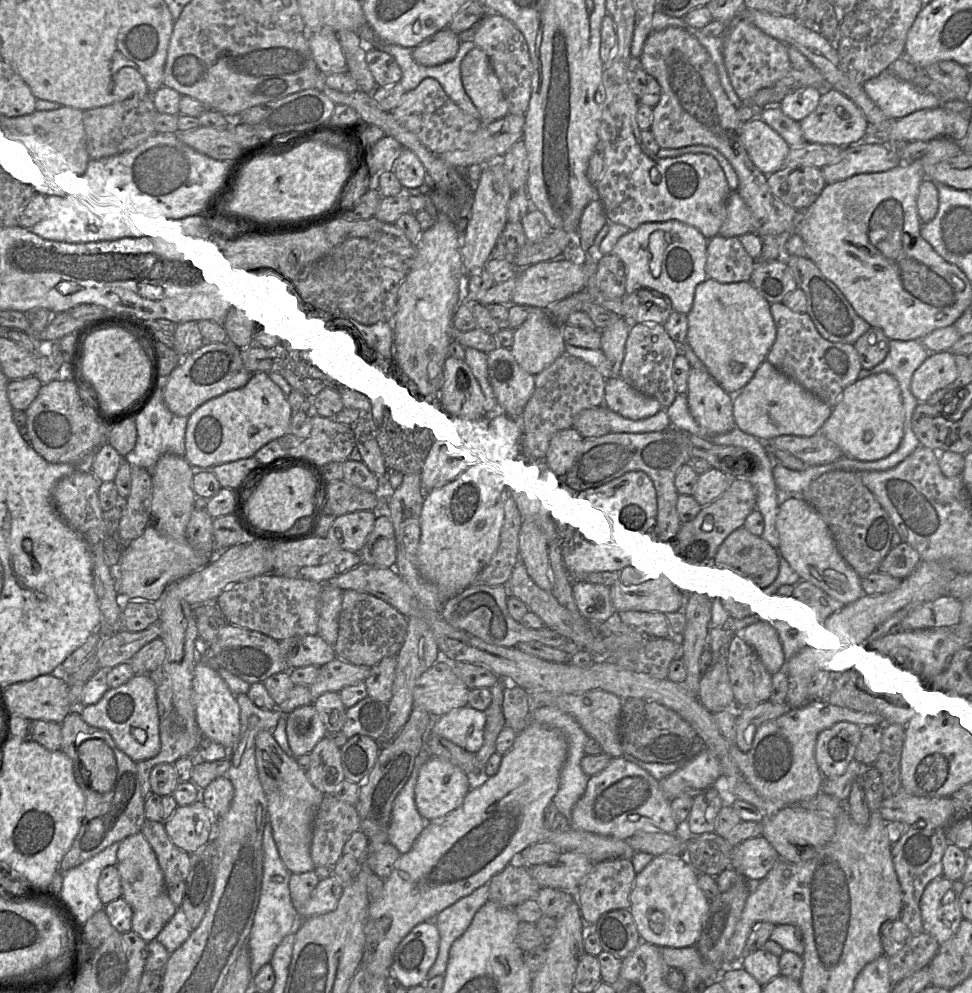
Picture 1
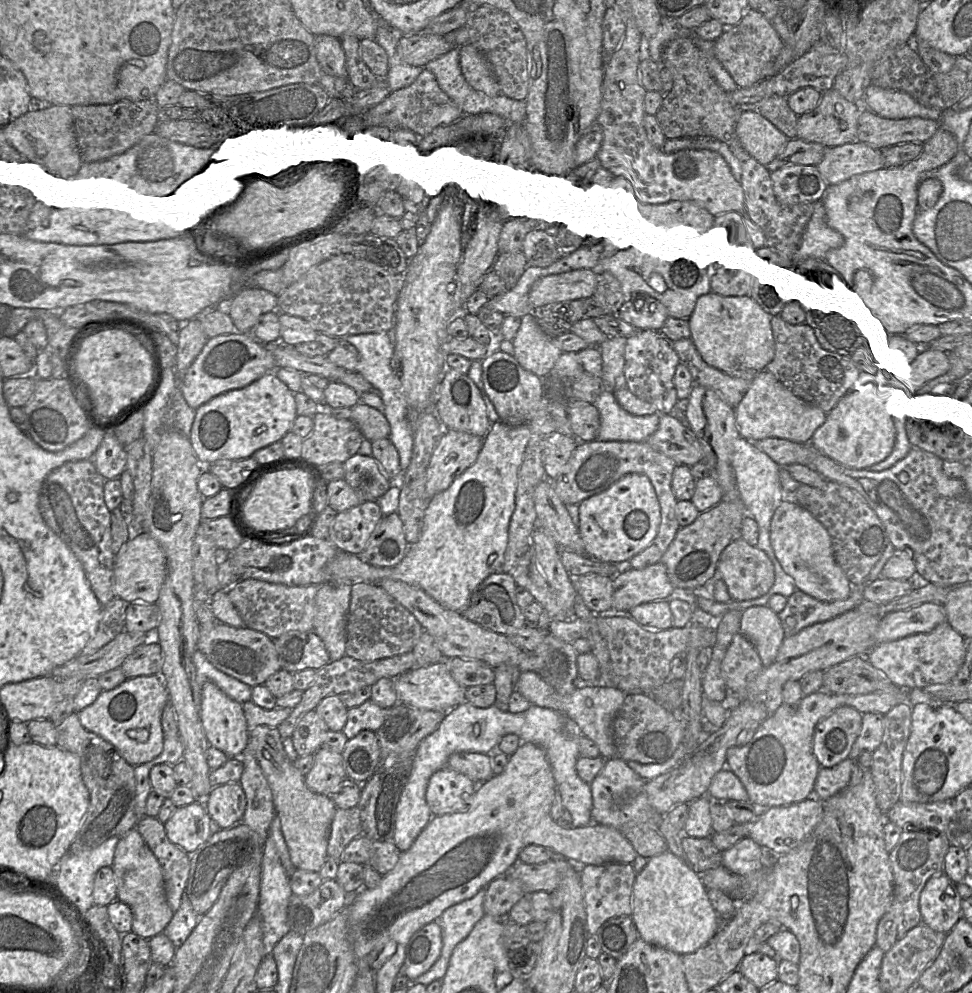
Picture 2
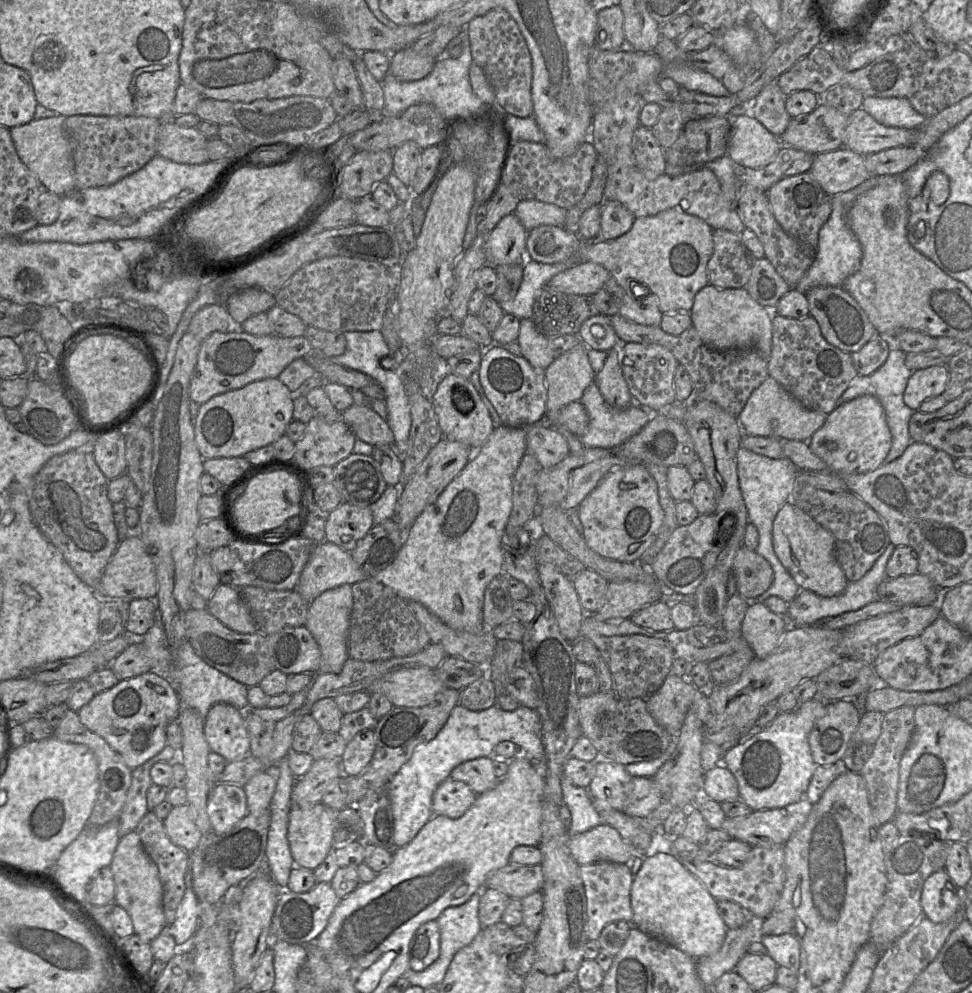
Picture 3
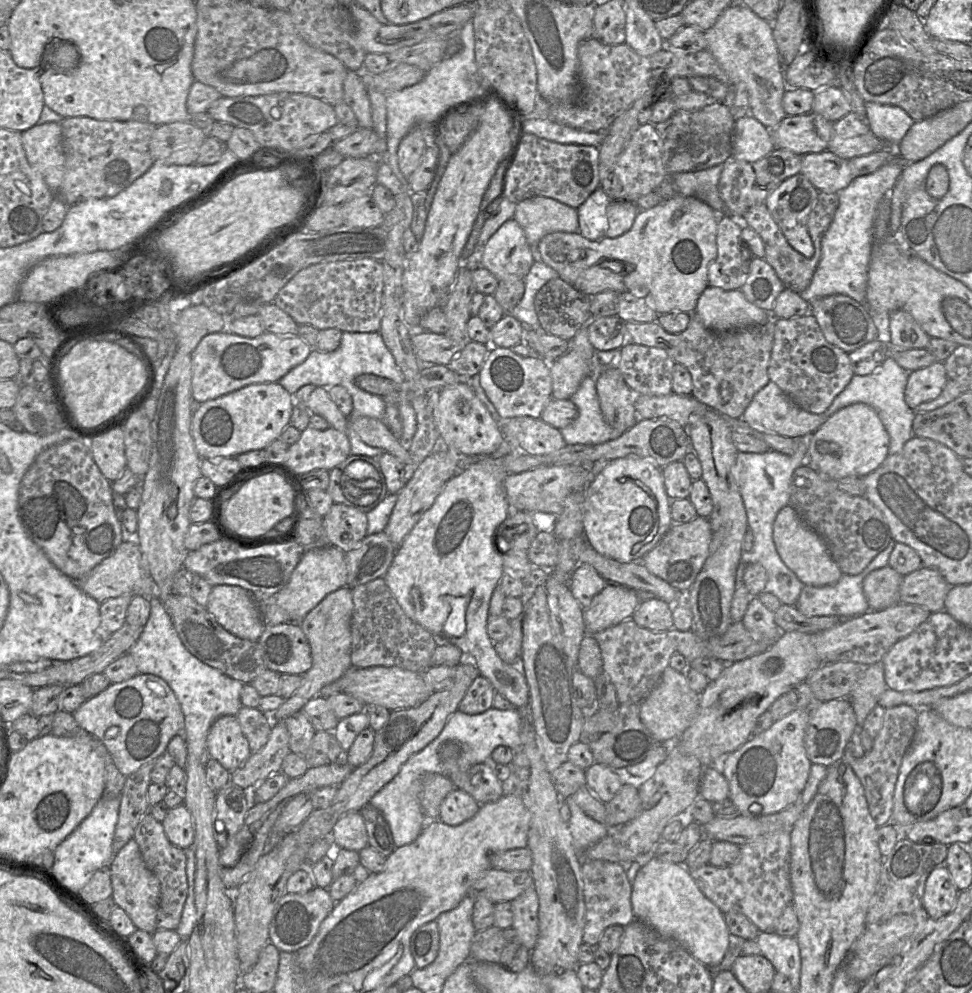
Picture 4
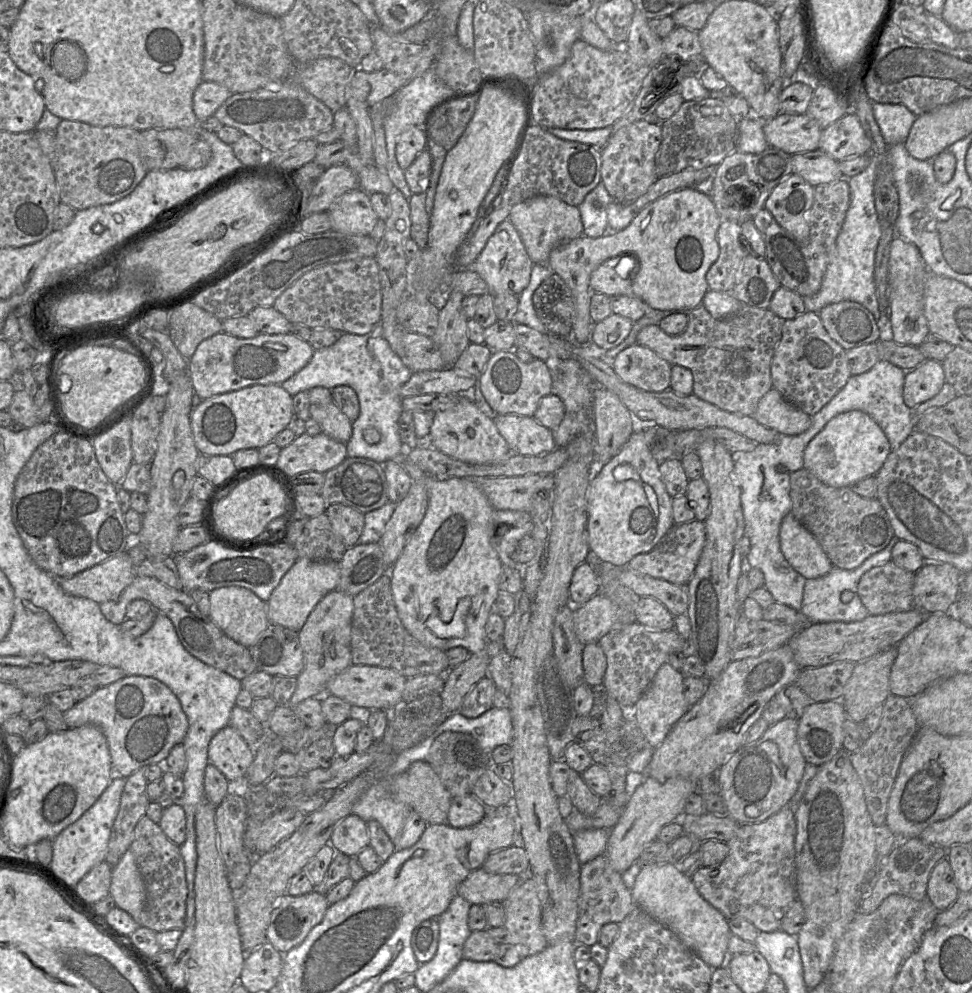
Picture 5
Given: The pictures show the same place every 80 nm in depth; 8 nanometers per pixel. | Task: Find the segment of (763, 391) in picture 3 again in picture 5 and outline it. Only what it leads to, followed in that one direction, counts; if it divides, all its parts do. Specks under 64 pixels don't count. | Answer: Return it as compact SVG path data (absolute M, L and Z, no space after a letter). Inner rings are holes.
M775 388L760 399L752 417L781 435L798 435L812 423L812 416L789 403Z

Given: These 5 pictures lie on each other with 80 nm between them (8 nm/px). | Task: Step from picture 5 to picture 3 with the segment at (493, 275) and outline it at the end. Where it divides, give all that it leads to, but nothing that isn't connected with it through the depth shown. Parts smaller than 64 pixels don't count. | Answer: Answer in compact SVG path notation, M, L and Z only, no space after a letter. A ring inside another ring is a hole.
M514 213L504 216L487 234L484 249L487 264L523 264L527 260L527 230Z

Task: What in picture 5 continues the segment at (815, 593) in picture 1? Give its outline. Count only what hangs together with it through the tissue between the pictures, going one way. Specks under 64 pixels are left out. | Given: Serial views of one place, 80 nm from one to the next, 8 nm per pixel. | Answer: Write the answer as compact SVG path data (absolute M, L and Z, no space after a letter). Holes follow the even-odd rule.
M791 512L781 521L779 543L787 562L806 580L821 577L833 567L816 538Z

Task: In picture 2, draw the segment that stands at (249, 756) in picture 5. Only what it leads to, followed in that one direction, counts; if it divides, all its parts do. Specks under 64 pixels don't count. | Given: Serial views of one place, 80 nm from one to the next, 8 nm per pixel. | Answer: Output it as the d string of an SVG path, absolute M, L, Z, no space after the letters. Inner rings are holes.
M205 682L201 687L200 719L210 746L223 751L229 758L240 757L246 750L249 734L242 704L230 698L213 682Z

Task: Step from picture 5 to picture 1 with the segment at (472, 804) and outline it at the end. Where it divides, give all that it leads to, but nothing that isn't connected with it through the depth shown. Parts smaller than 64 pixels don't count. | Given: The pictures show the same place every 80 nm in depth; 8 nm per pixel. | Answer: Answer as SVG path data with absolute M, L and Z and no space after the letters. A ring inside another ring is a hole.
M430 757L419 770L415 787L415 802L421 816L428 822L439 819L462 803L473 785L479 781L443 758Z

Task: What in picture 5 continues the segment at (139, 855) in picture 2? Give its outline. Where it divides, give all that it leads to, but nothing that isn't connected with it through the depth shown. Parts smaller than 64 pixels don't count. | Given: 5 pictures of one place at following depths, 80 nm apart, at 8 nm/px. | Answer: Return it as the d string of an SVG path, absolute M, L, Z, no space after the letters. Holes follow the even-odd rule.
M130 848L112 868L110 895L114 898L116 906L129 913L140 925L140 914L143 911L146 900L145 884Z

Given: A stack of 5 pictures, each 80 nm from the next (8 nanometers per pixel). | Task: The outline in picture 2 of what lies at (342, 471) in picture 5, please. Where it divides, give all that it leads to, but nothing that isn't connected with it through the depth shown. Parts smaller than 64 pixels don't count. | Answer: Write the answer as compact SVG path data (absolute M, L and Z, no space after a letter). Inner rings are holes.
M355 454L345 462L344 480L362 501L376 501L389 489L391 481L372 456Z

